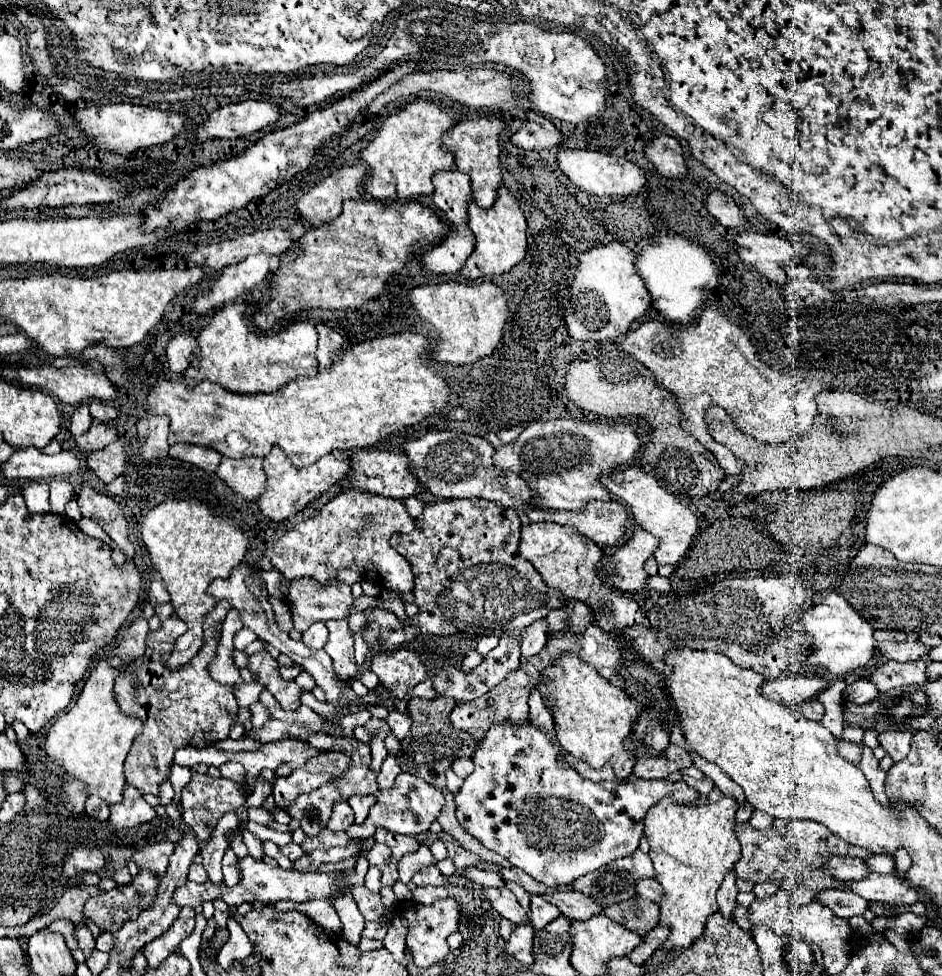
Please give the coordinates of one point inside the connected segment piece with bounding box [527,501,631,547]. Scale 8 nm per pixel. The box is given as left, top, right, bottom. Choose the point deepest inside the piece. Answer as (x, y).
(605, 522)

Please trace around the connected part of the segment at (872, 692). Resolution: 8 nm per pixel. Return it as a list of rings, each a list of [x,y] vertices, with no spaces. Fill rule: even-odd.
[[[857,679],[855,683],[849,683],[843,691],[843,697],[845,701],[851,701],[851,703],[857,703],[857,705],[863,705],[871,699],[877,697],[877,687],[869,681],[869,679]]]

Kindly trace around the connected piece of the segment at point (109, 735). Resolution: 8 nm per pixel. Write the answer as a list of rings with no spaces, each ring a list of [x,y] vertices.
[[[99,659],[75,705],[51,725],[45,737],[47,757],[69,777],[83,781],[87,795],[97,795],[107,805],[121,803],[121,793],[125,787],[123,763],[135,735],[141,733],[141,721],[123,715],[117,707],[117,701],[113,699],[113,683],[117,673],[119,669],[109,669],[107,659]]]

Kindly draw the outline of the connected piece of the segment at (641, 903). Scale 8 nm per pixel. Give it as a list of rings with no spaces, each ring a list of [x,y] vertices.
[[[633,897],[629,901],[609,905],[603,913],[613,921],[623,923],[627,929],[641,937],[657,927],[657,903],[643,897]]]

